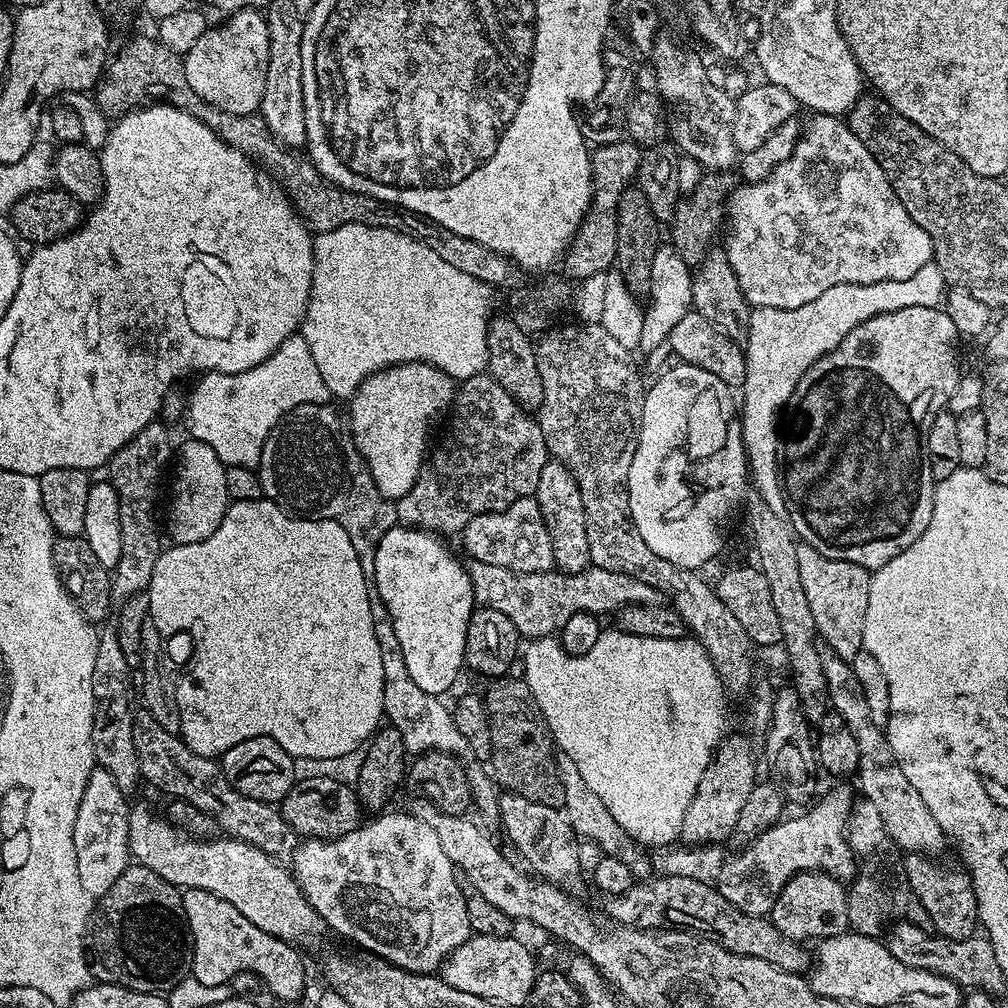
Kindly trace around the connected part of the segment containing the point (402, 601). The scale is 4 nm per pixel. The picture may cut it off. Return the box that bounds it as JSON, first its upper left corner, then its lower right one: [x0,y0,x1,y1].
[374,526,477,697]

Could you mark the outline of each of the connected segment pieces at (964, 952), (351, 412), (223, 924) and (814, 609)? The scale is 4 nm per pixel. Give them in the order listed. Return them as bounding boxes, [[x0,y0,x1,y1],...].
[[886,922,1006,994],[346,360,457,502],[183,889,308,1001],[796,542,873,662]]

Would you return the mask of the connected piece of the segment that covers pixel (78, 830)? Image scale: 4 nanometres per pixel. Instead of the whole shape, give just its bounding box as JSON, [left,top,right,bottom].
[74,766,130,898]

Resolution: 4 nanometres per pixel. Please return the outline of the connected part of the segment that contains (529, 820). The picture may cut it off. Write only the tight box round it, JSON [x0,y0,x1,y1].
[498,792,581,890]

